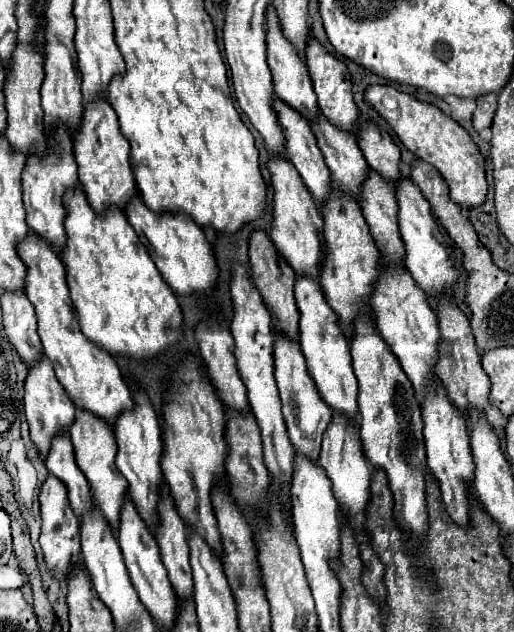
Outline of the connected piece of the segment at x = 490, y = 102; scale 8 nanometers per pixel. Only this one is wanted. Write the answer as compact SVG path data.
M490 93L490 95L482 95L476 99L476 113L472 117L472 123L474 123L474 129L476 131L482 131L486 127L492 125L492 119L494 119L494 111L496 111L496 95Z

